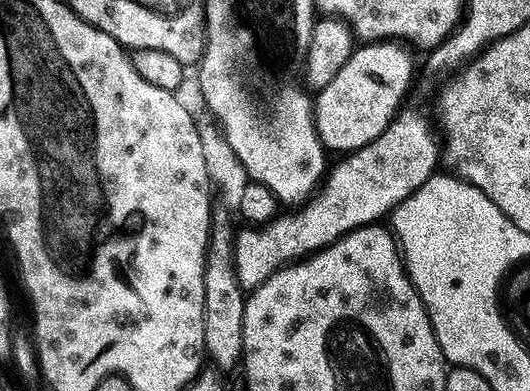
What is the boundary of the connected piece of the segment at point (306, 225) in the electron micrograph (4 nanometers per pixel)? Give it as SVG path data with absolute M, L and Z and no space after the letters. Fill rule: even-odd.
M404 108L388 131L357 153L340 158L337 166L328 170L320 190L304 205L286 215L278 215L269 225L245 227L235 237L233 258L242 289L257 289L271 275L286 265L334 245L348 233L368 225L376 225L411 197L423 184L436 176L443 149L428 115L421 109Z

